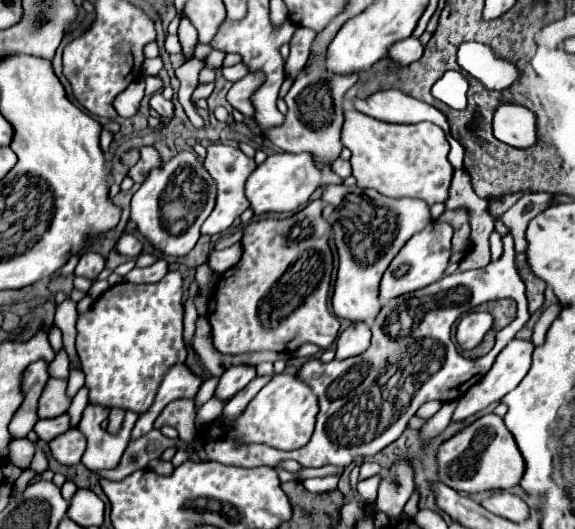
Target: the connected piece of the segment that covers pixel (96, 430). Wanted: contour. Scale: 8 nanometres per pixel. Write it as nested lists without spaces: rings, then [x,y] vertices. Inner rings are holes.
[[[87,406],[83,418],[79,422],[79,432],[87,440],[87,448],[83,452],[81,462],[89,470],[103,470],[103,468],[117,468],[121,456],[131,439],[131,431],[137,421],[138,414],[126,411],[121,430],[112,435],[101,427],[107,418],[109,408],[103,406]]]

